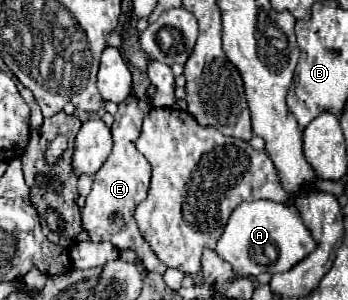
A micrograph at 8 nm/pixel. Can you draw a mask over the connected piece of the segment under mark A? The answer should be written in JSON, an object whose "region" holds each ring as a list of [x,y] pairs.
{"region":[[[247,201],[241,203],[229,217],[229,223],[217,241],[217,255],[227,261],[241,277],[257,277],[261,273],[283,273],[303,261],[317,249],[317,241],[305,227],[301,213],[293,203]]]}

